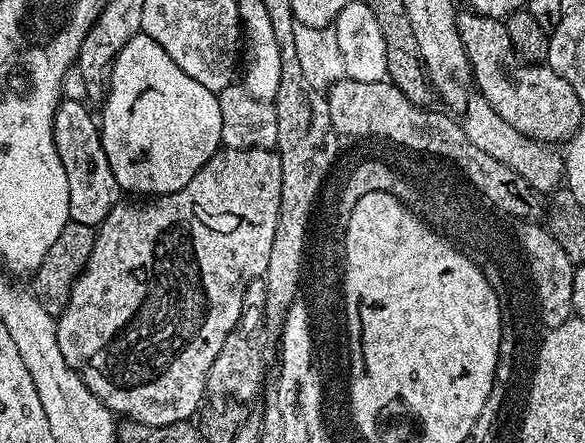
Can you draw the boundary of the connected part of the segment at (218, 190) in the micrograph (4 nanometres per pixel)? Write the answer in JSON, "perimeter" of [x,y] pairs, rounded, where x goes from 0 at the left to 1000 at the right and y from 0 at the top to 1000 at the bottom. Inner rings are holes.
{"perimeter":[[[431,332],[429,336],[374,336],[306,427],[291,440],[270,440],[253,454],[227,454],[214,458],[203,454],[190,472],[190,481],[164,515],[159,533],[156,580],[149,589],[144,612],[125,637],[118,677],[106,711],[96,713],[97,767],[101,788],[115,815],[115,824],[130,833],[144,856],[149,878],[183,914],[183,923],[195,939],[212,941],[215,948],[241,953],[244,959],[279,964],[299,953],[328,948],[338,935],[337,916],[344,898],[352,898],[350,862],[354,842],[361,833],[361,815],[374,806],[374,788],[381,788],[381,770],[388,770],[388,752],[402,743],[415,698],[415,661],[429,634],[448,628],[456,607],[456,580],[463,580],[463,544],[470,544],[470,508],[477,490],[477,454],[480,451],[480,352],[472,339],[458,332]]]}

